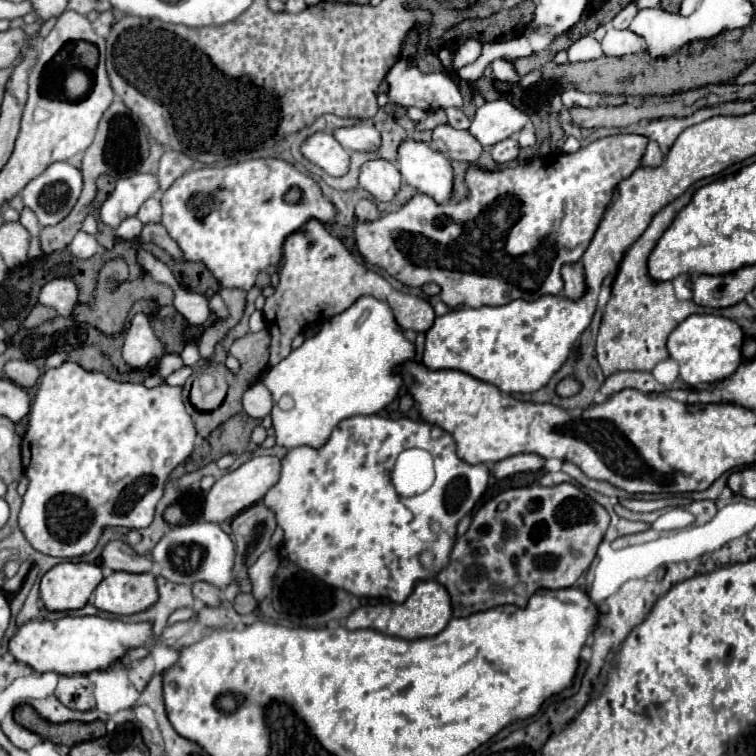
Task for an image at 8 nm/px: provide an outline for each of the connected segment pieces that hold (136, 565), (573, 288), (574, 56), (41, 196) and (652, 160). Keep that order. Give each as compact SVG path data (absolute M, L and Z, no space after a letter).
M121 540L109 542L101 552L101 564L111 570L123 570L123 572L149 572L153 568L153 562L145 556L139 556L129 544Z
M581 262L563 266L563 280L565 280L565 294L569 300L579 300L587 292L585 270Z
M583 36L577 40L569 50L569 62L585 62L585 60L595 60L603 54L601 44L593 36Z
M53 162L43 174L39 174L35 180L31 180L23 188L21 198L23 198L25 206L35 212L41 226L55 226L63 218L67 218L67 214L71 212L71 208L79 200L81 188L83 188L83 176L81 176L79 168L71 166L69 162Z
M649 140L649 146L647 146L647 152L643 156L643 166L659 166L663 160L663 154L659 150L659 144L655 144L653 140Z

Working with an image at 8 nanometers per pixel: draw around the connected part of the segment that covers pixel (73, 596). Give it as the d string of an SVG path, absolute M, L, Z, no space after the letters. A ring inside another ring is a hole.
M61 562L41 578L41 600L47 610L83 608L103 580L99 564Z

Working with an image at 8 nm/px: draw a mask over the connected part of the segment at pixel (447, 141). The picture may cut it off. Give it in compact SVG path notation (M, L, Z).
M449 124L437 126L433 130L433 146L449 158L463 162L477 162L483 148L469 130L455 130Z

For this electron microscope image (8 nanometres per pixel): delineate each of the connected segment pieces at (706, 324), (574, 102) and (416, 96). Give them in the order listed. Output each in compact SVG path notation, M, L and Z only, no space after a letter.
M693 314L685 318L667 338L669 356L679 364L679 378L689 386L697 388L701 384L711 384L723 380L735 372L741 364L741 344L745 334L735 320L715 314Z
M565 90L561 94L561 100L563 100L565 108L573 108L573 106L595 106L597 104L591 94L585 94L585 92L579 92L579 90Z
M405 58L387 74L389 100L405 108L417 107L427 112L455 106L461 108L463 100L459 88L447 74L421 74L417 66L411 66Z

